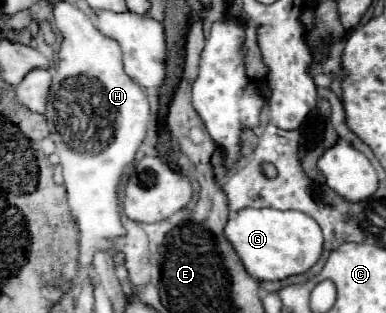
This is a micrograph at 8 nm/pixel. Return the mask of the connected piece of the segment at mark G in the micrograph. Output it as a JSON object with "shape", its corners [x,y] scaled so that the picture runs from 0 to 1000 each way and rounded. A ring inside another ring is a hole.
{"shape":[[[635,665],[614,684],[598,684],[583,722],[583,760],[604,780],[640,875],[687,901],[790,875],[826,837],[837,812],[837,741],[826,716],[816,716],[806,690],[764,671],[733,677],[712,665]]]}

